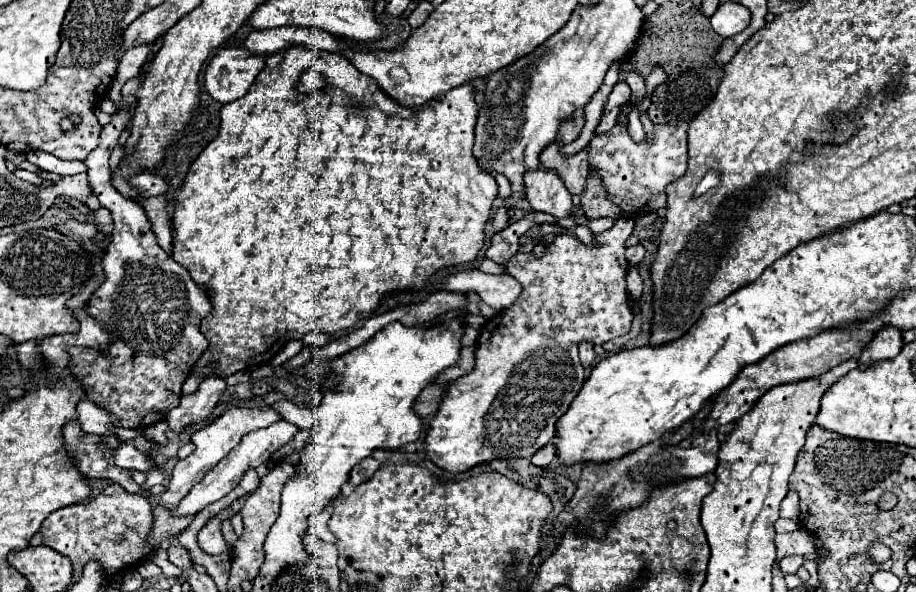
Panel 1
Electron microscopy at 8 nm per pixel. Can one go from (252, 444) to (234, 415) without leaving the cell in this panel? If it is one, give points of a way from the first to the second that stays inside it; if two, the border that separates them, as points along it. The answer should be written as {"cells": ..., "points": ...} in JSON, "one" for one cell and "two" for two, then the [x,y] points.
{"cells":"two","points":[[218,464],[230,451],[235,450],[239,446],[240,441],[246,435],[251,434],[252,431],[271,427],[274,423],[283,420]]}

